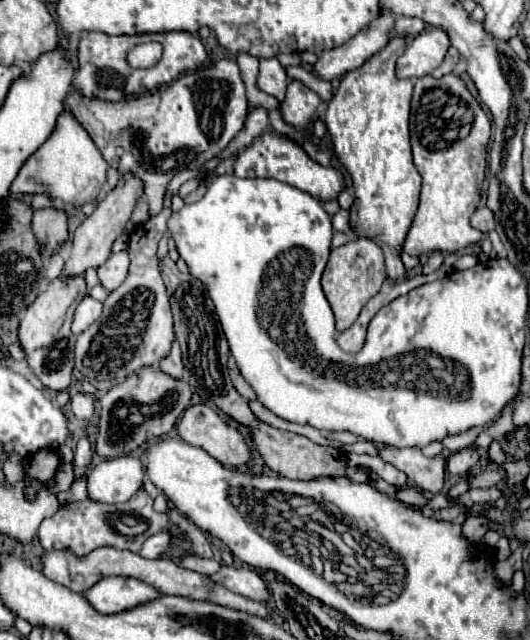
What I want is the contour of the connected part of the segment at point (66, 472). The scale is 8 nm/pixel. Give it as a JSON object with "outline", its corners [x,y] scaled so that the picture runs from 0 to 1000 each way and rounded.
{"outline":[[[117,723],[113,736],[106,736],[106,748],[98,748],[98,770],[113,770],[113,767],[128,767],[132,758],[140,752],[140,733],[132,723]]]}

